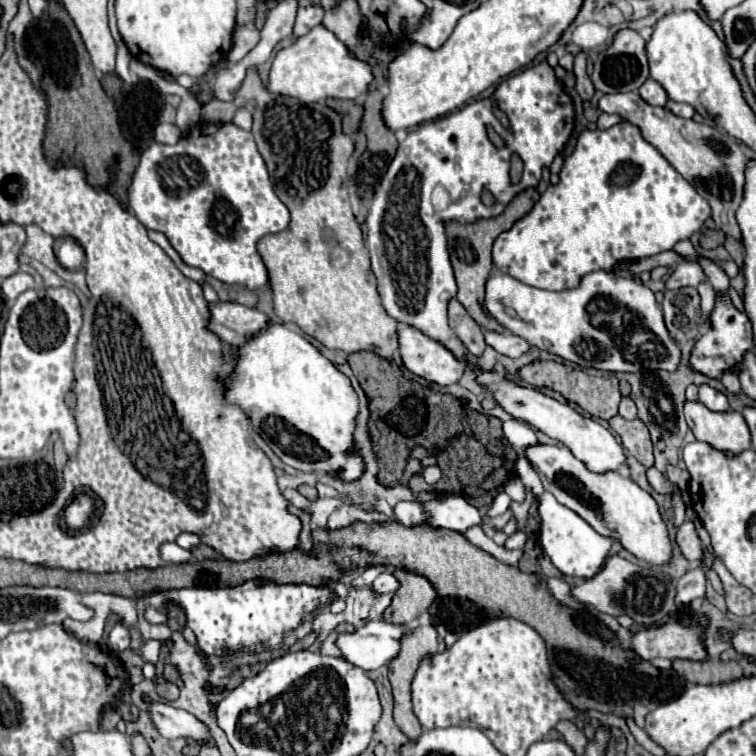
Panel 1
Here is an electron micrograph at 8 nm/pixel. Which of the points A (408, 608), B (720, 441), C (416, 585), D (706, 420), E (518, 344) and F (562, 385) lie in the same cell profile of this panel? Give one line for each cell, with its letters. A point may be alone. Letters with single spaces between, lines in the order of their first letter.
A C
B D
E
F

